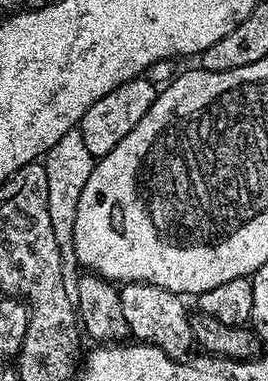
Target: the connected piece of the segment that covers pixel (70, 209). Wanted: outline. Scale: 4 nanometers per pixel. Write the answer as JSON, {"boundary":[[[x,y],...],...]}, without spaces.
{"boundary":[[[78,129],[64,134],[56,146],[50,148],[43,158],[49,189],[49,220],[53,227],[53,236],[57,240],[61,252],[61,270],[64,279],[65,294],[68,301],[77,309],[78,283],[80,281],[81,269],[76,251],[73,250],[72,236],[73,225],[77,218],[77,203],[80,201],[81,190],[84,189],[89,180],[89,174],[95,168],[95,157],[85,147]]]}

